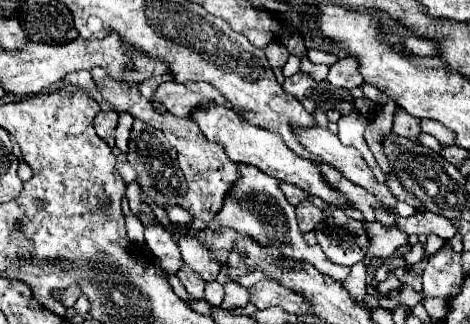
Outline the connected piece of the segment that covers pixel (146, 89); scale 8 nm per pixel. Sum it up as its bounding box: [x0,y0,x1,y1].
[139,74,173,100]

